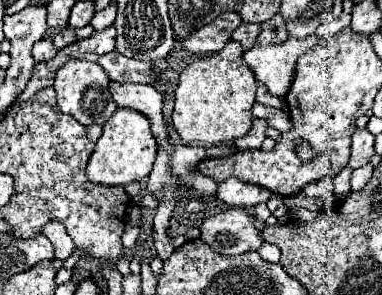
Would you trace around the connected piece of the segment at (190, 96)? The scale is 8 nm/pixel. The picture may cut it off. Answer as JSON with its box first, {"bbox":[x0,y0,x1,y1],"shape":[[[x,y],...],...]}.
{"bbox":[173,41,257,145],"shape":[[[229,41],[223,51],[193,61],[179,79],[179,85],[175,89],[175,109],[173,109],[173,127],[177,135],[191,145],[213,145],[213,143],[227,143],[235,141],[237,137],[245,137],[251,131],[253,125],[253,105],[255,105],[255,91],[257,91],[257,81],[253,77],[253,71],[249,65],[245,65],[243,59],[243,49],[235,41]]]}

